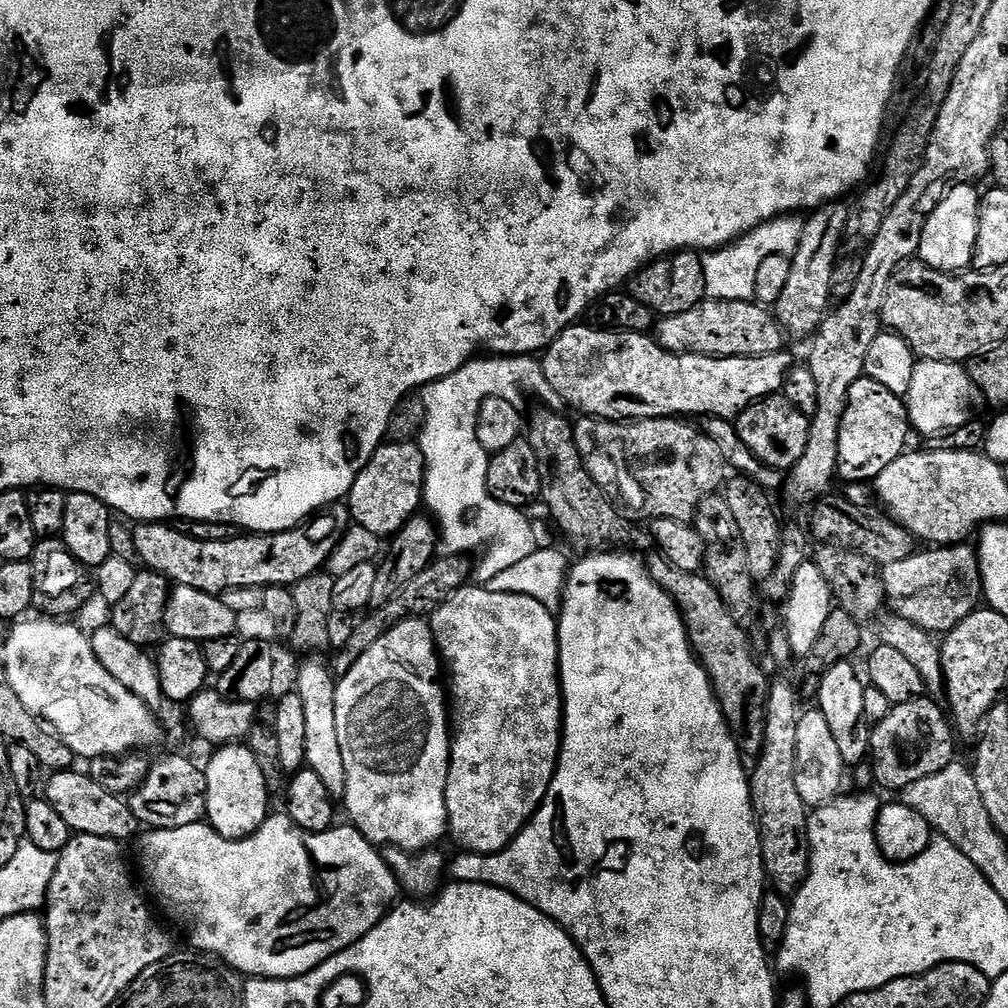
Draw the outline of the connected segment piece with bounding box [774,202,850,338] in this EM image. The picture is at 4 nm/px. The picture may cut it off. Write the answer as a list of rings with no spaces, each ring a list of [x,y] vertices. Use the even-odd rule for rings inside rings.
[[[844,202],[825,204],[805,219],[802,240],[798,244],[797,253],[791,258],[790,279],[786,281],[786,290],[782,290],[782,298],[778,298],[774,305],[774,315],[789,337],[811,337],[820,329],[820,324],[828,315],[832,275],[836,272],[836,254],[840,250],[844,231],[847,233],[849,228],[850,208],[847,208]]]

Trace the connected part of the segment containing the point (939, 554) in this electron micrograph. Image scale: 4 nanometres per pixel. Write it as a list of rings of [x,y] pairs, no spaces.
[[[971,543],[949,544],[947,547],[929,547],[926,551],[917,551],[902,562],[890,562],[883,565],[882,577],[887,607],[895,615],[909,619],[914,625],[931,634],[947,634],[958,626],[981,603],[982,589],[980,577],[980,559],[977,549]]]

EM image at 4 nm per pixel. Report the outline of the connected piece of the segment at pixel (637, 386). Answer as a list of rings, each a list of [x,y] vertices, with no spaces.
[[[577,322],[567,328],[542,353],[546,382],[550,382],[561,401],[564,399],[570,407],[577,408],[584,418],[635,422],[720,416],[723,420],[732,420],[750,405],[777,395],[780,387],[788,384],[788,375],[794,366],[788,350],[765,356],[679,356],[676,352],[667,352],[655,338],[643,332],[617,332],[585,324]]]

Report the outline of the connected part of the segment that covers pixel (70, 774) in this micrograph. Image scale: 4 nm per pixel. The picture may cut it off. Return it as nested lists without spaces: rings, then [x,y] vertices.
[[[65,770],[51,773],[47,777],[48,785],[45,786],[43,792],[50,802],[50,806],[54,806],[54,810],[58,810],[58,814],[62,814],[66,826],[70,826],[73,833],[81,836],[110,838],[117,842],[125,842],[124,840],[130,839],[132,835],[135,837],[138,825],[127,799],[110,794],[83,771],[76,771]]]

